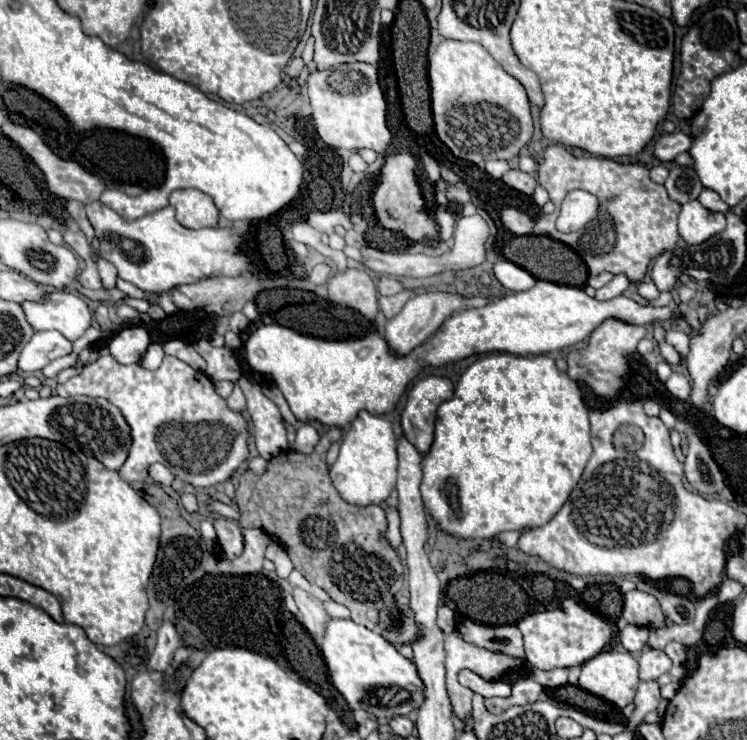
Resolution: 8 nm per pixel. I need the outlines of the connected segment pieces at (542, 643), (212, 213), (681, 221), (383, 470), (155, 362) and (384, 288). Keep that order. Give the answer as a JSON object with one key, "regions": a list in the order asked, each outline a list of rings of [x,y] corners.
{"regions":[[[[566,598],[558,608],[534,612],[520,620],[520,630],[524,634],[526,660],[540,670],[552,670],[560,666],[582,666],[586,660],[602,652],[602,648],[612,638],[612,628],[599,614],[591,611],[573,598]]],[[[196,188],[178,189],[170,194],[170,204],[176,208],[176,220],[186,228],[218,226],[218,208],[214,200]]],[[[690,200],[682,204],[680,218],[678,218],[678,228],[680,236],[686,242],[698,244],[708,240],[712,234],[718,234],[726,226],[726,216],[722,212],[712,212],[704,208],[698,200]]],[[[362,410],[350,424],[348,432],[344,434],[338,458],[330,468],[330,478],[334,482],[334,488],[348,504],[356,506],[380,504],[390,496],[392,488],[396,486],[396,468],[398,468],[398,458],[396,458],[396,438],[392,424],[382,416],[374,416]]],[[[152,344],[148,350],[146,350],[146,368],[148,370],[156,370],[160,366],[164,358],[164,350],[160,344]]],[[[382,276],[382,278],[378,280],[378,290],[380,290],[382,296],[392,296],[392,294],[402,292],[404,286],[402,286],[396,278],[392,278],[392,276]]]]}

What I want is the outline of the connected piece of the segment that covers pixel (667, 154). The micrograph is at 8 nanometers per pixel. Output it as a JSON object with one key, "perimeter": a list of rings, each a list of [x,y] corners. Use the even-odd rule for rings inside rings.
{"perimeter":[[[674,132],[674,134],[664,134],[656,140],[656,158],[664,162],[672,162],[678,154],[688,152],[692,146],[692,136],[690,132]]]}

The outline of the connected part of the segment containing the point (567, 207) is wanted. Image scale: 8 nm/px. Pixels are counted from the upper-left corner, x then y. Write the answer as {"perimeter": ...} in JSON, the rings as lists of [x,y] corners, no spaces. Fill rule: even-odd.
{"perimeter":[[[572,190],[562,202],[556,226],[560,232],[576,232],[584,228],[592,218],[596,218],[598,202],[596,196],[584,190]]]}

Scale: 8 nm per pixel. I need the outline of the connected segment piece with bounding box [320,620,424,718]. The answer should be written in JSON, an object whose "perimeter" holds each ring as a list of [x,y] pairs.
{"perimeter":[[[330,620],[326,634],[322,638],[322,656],[328,666],[328,674],[338,692],[346,698],[350,708],[362,708],[362,704],[372,696],[376,688],[402,688],[410,692],[410,698],[394,708],[380,708],[384,718],[408,716],[412,710],[418,710],[424,702],[424,682],[416,670],[416,662],[402,656],[384,636],[352,622],[352,620]]]}

